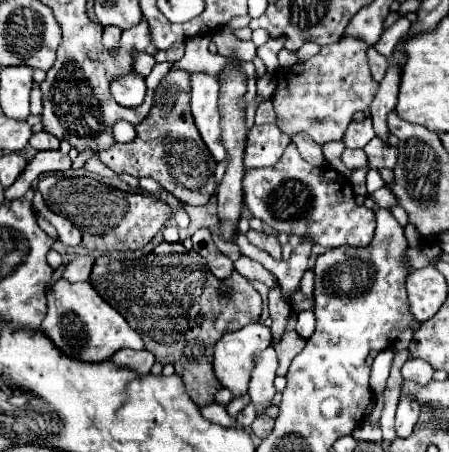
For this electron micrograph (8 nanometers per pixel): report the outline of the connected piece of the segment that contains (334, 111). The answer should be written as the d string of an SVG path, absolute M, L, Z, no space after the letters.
M343 37L333 45L321 47L321 51L309 61L279 69L275 73L277 89L271 99L277 113L277 127L287 135L307 133L319 145L341 139L353 113L365 111L379 87L369 71L367 49L369 45L363 39Z

